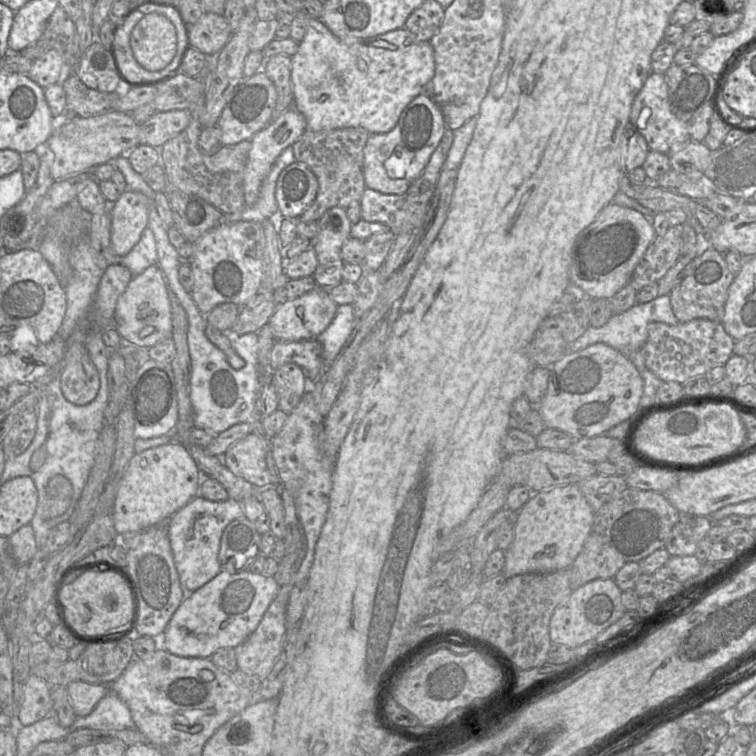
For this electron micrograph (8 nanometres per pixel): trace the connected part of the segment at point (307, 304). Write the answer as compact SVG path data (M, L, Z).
M315 287L298 298L279 304L268 324L276 341L299 342L316 339L333 321L337 307L330 298L328 289Z

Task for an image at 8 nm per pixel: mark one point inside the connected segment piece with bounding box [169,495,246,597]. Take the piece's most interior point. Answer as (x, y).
(195, 531)

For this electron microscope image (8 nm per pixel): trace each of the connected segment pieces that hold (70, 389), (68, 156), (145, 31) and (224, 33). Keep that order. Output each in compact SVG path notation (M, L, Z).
M69 343L60 363L60 386L65 399L77 406L92 402L99 391L99 373L84 343Z
M110 110L95 116L81 117L65 111L53 128L46 146L53 153L53 162L50 168L54 181L61 180L69 175L83 171L92 171L103 163L112 163L140 144L140 124L136 123L130 113Z
M149 13L132 30L130 45L136 61L144 69L162 70L176 55L176 28L165 16Z
M204 12L200 19L189 25L188 42L210 59L227 44L233 30L227 19L220 14Z

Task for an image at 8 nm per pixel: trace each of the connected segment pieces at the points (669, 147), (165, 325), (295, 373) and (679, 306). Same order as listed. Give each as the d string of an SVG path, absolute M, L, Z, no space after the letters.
M652 72L636 95L630 113L630 122L645 138L649 150L668 154L691 140L688 124L678 119L670 109L665 73Z
M158 264L134 276L120 295L115 307L115 329L123 340L149 349L172 336L172 315L169 288Z
M287 363L272 372L272 385L278 396L278 409L289 415L310 388L310 381L300 366Z
M706 245L703 254L694 260L688 275L670 292L672 310L679 323L699 318L722 323L728 290L734 278L735 274L728 268L724 253Z

